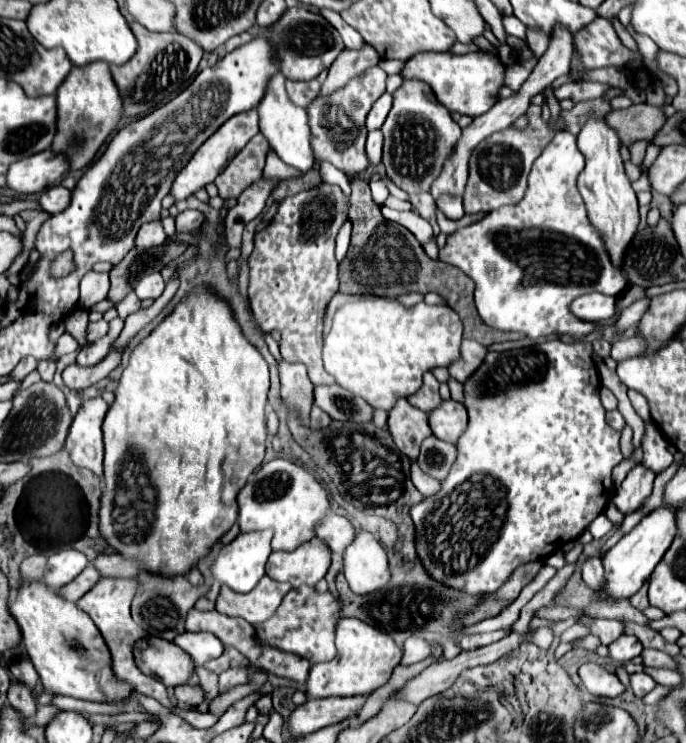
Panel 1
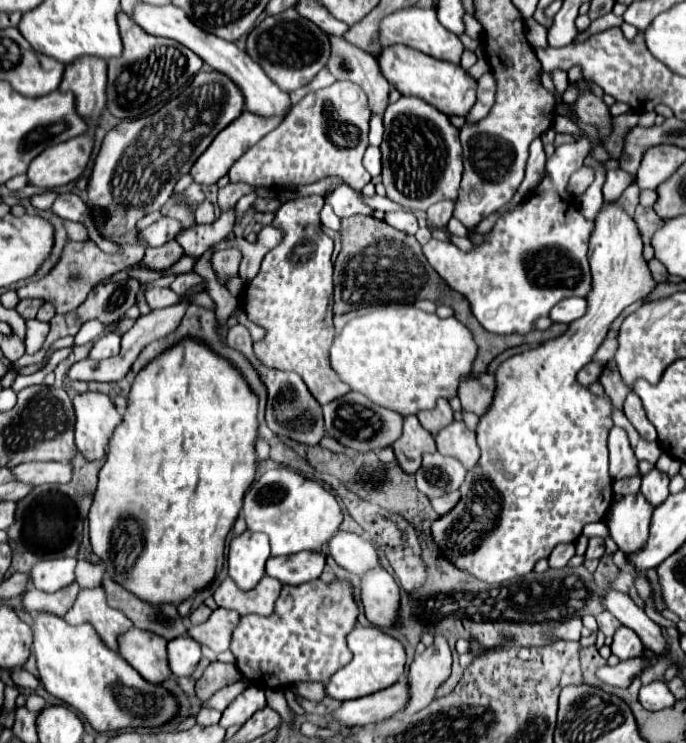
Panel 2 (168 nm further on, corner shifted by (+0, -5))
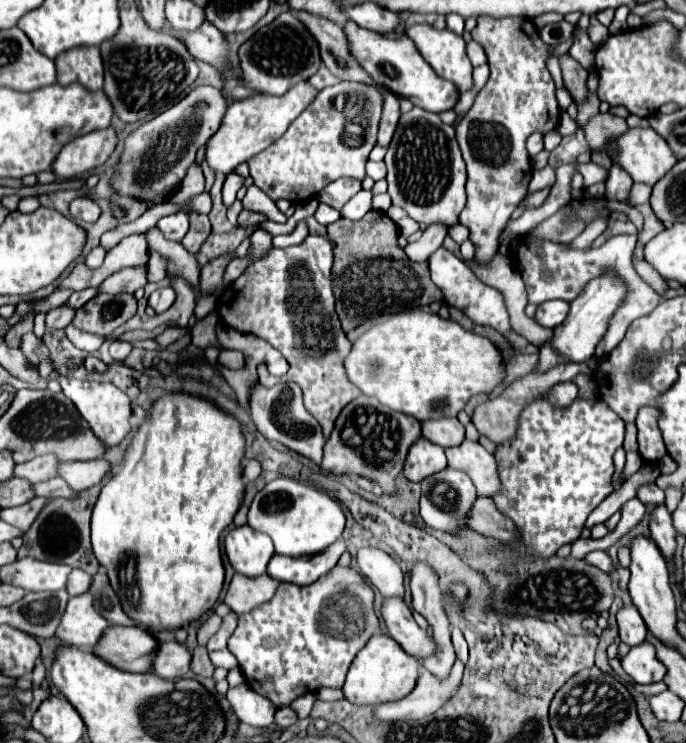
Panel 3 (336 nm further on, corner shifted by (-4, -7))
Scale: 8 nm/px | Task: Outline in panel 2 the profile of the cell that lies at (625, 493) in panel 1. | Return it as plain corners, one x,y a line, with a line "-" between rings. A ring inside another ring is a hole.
639,492
637,496
625,496
621,502
611,506
609,530
615,544
623,550
627,558
647,542
649,522
651,522
651,504

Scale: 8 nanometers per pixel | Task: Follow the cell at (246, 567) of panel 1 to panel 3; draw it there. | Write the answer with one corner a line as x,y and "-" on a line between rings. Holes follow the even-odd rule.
249,526
233,528
225,536
225,552
235,572
247,578
263,576
267,562
275,554
271,538
251,530

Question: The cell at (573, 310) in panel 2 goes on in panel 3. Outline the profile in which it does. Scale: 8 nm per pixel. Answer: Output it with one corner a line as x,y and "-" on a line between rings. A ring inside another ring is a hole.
549,300
547,304
539,304
535,320
541,326
555,328
555,326
563,324
567,316
569,316
569,304
565,300

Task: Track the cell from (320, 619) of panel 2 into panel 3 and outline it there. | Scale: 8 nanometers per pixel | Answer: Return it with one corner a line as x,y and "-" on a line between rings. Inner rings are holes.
333,568
311,586
297,586
283,582
277,588
275,598
251,610
249,614
239,616
239,626
229,638
227,648
235,654
239,668
247,678
245,682
261,696
269,698
277,708
281,708
289,706
297,696
303,696
307,692
317,692
323,686
341,688
357,650
361,650
363,644
367,644
367,640
377,632
379,632
379,620
373,612
371,586
353,568
-
353,602
355,608
359,610
357,614
351,608
341,610
345,606
353,606

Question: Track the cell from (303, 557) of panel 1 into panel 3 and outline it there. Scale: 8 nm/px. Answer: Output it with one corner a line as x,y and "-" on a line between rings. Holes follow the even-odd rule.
337,540
323,552
317,552
311,556
291,558
291,556
275,554
267,566
267,574
273,576
275,580
293,582
299,586
313,584
317,578
327,574
337,564
337,560
343,552
345,552
345,542

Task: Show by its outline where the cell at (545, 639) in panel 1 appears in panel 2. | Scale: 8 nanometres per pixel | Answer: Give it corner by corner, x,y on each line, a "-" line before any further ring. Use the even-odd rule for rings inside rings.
571,618
571,620
563,622
561,626
557,626
557,628
555,628
555,634
557,634
559,638
565,638
565,640
579,640
581,628
583,628
581,620
579,620
579,618

